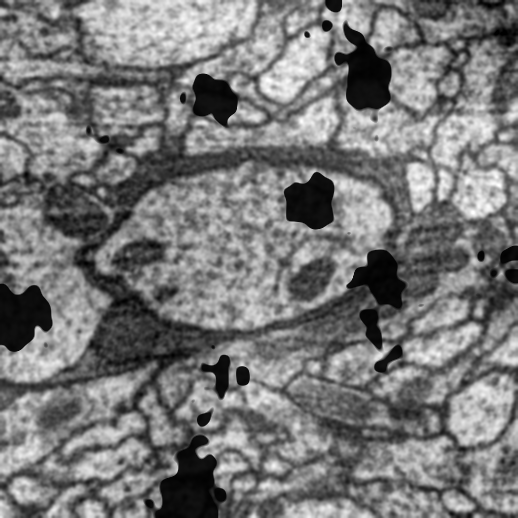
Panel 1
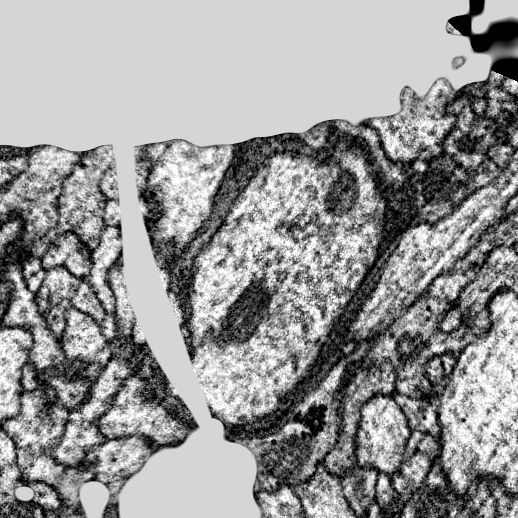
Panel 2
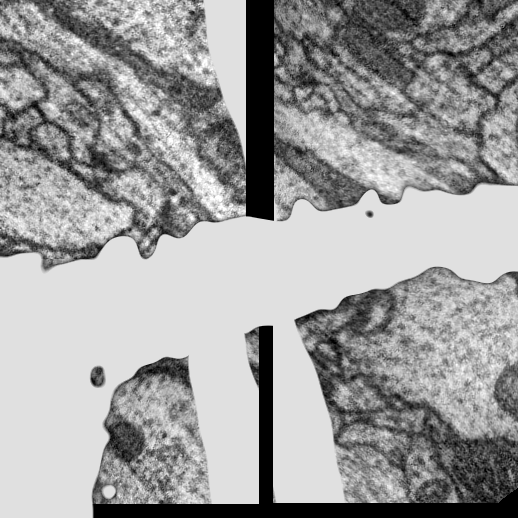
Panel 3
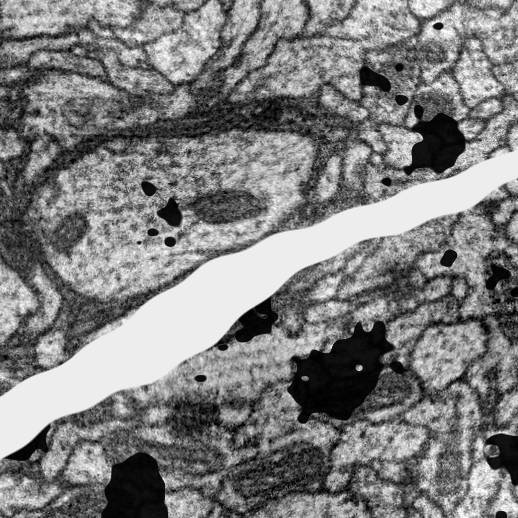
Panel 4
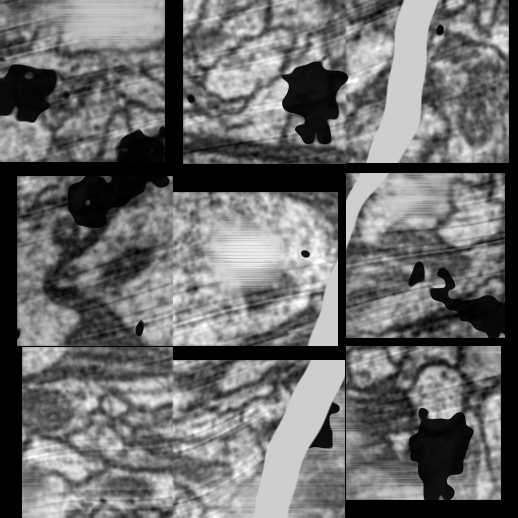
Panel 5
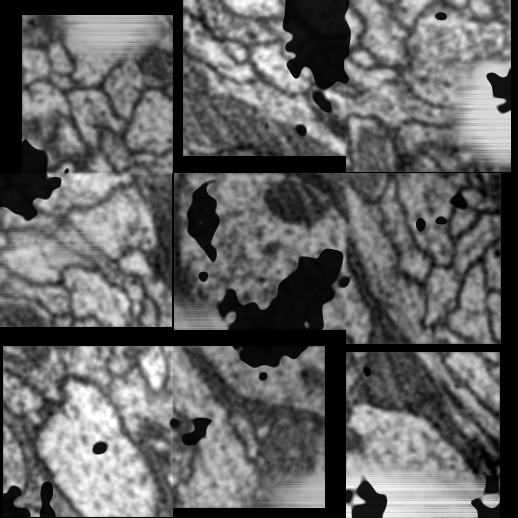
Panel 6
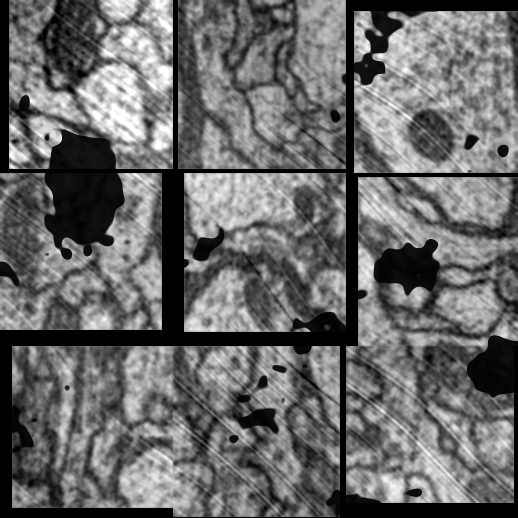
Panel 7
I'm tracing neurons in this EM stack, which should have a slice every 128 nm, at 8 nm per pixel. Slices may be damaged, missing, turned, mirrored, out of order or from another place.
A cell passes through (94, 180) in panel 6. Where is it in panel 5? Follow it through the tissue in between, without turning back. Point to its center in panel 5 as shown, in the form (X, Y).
(356, 63)

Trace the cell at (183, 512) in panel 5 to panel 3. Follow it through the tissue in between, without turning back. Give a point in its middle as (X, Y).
(442, 87)

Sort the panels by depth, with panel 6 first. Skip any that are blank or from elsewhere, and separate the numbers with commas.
6, 1, 5, 4, 7, 3, 2

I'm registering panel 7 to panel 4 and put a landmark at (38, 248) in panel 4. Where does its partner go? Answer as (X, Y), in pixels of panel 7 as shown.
(250, 248)

